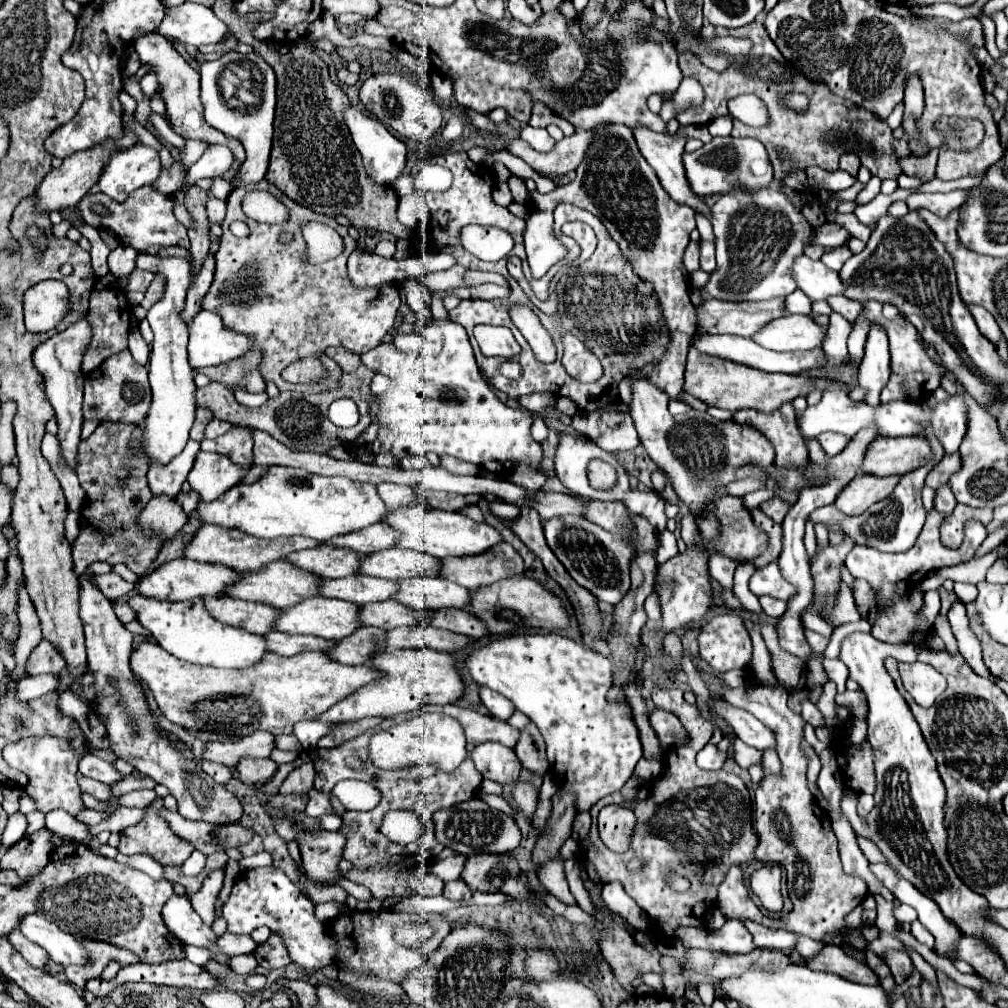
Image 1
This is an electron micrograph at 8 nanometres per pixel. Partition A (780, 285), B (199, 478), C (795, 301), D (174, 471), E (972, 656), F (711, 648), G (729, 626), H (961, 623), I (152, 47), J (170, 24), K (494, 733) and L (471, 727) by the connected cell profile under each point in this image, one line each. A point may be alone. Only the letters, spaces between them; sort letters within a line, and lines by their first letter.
A
B
C
D
E H
F G
I
J
K L

